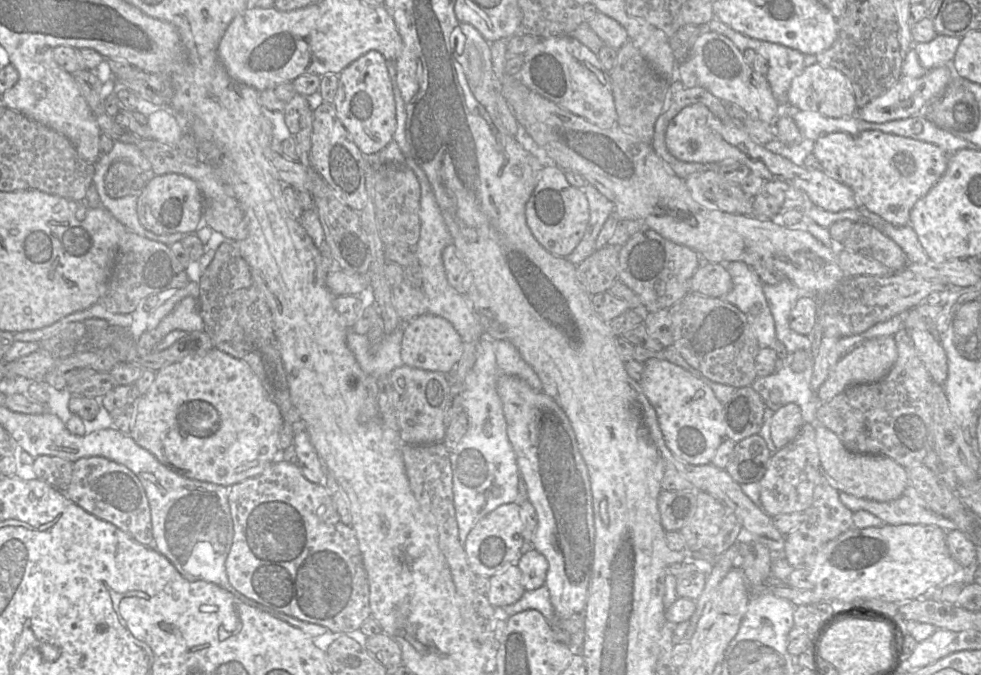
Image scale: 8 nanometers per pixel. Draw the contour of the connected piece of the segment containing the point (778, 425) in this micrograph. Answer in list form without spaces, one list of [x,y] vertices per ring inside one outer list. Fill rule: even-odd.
[[[794,403],[781,407],[772,418],[771,437],[777,449],[790,443],[804,424],[801,409]]]

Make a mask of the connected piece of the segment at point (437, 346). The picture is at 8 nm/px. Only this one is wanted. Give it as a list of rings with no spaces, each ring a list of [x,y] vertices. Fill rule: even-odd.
[[[425,313],[404,325],[401,341],[403,365],[449,375],[456,367],[463,352],[463,341],[446,319]]]

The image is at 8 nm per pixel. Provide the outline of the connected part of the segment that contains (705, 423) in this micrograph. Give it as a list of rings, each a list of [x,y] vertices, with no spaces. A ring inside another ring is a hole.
[[[652,358],[644,364],[639,382],[648,401],[655,409],[666,446],[679,460],[691,465],[709,464],[720,443],[726,438],[724,405],[713,390],[687,370],[664,359]]]

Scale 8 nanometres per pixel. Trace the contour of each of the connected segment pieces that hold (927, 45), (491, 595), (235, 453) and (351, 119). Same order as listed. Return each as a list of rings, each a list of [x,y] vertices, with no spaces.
[[[937,34],[928,42],[917,42],[913,45],[920,64],[927,70],[943,65],[952,65],[960,37]]]
[[[515,560],[490,578],[487,598],[494,607],[505,607],[516,603],[525,591],[522,583],[522,572]]]
[[[212,348],[201,356],[186,357],[156,372],[156,377],[148,391],[139,396],[134,404],[135,417],[128,435],[142,448],[152,453],[158,461],[172,472],[198,481],[231,487],[248,478],[261,474],[273,461],[280,457],[279,433],[283,418],[277,405],[269,398],[257,376],[243,360],[237,359],[217,348]]]
[[[370,50],[345,67],[338,78],[333,102],[337,117],[362,154],[373,157],[393,140],[396,129],[396,105],[386,59],[379,51]]]

